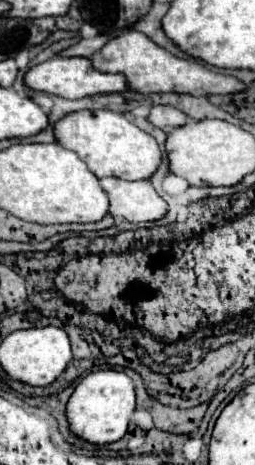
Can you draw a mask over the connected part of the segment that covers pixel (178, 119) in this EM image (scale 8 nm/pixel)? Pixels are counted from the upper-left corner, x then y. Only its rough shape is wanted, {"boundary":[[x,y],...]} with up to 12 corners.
{"boundary":[[152,107],[148,119],[164,131],[190,121],[176,107]]}

